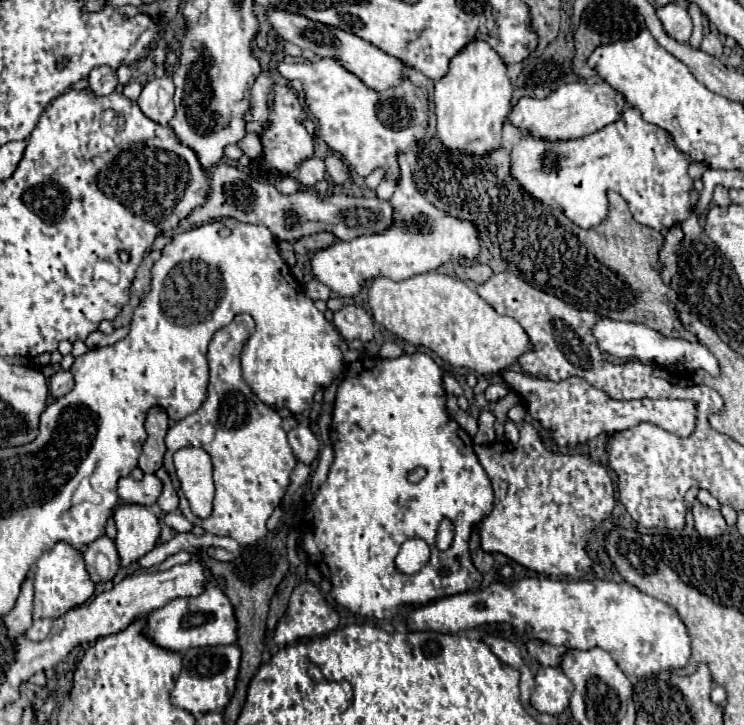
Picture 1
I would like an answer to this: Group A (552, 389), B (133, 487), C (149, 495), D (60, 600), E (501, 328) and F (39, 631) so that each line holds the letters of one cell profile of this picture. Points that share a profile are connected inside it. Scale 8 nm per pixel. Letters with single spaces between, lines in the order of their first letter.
A
B C
D
E
F

